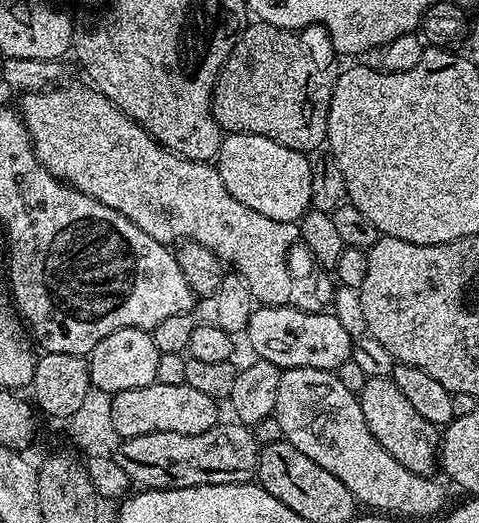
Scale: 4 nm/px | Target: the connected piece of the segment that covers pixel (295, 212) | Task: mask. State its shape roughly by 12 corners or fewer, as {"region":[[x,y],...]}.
{"region":[[235,132],[216,167],[257,214],[295,223],[311,210],[305,152]]}

